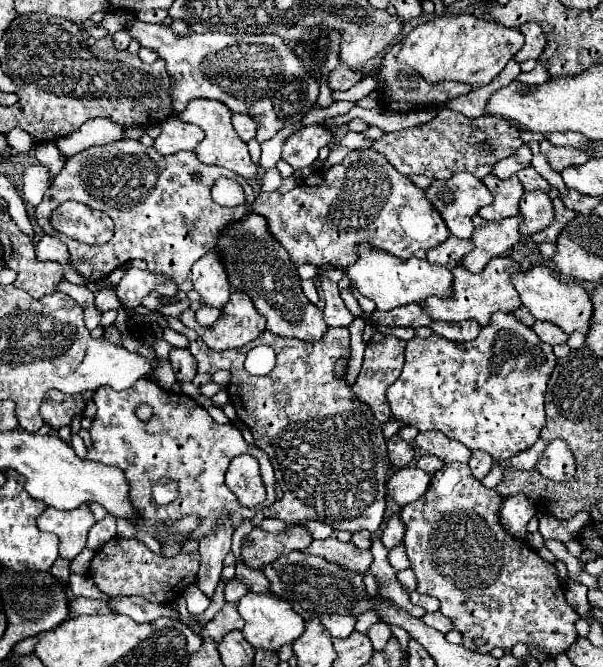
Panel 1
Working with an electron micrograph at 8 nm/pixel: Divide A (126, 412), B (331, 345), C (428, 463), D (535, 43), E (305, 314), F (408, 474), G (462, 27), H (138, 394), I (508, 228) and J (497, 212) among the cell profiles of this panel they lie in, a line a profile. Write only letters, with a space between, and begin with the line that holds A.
A H
B
C
D
E
F
G
I
J

